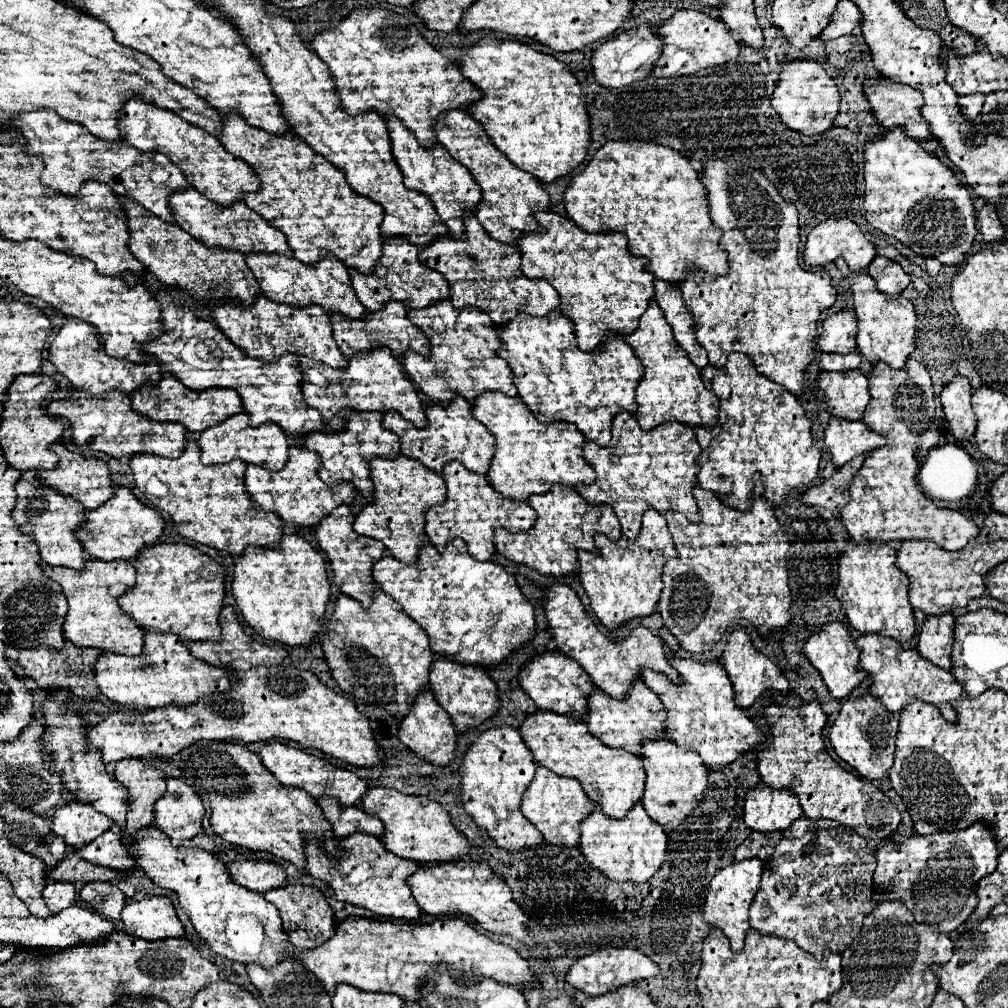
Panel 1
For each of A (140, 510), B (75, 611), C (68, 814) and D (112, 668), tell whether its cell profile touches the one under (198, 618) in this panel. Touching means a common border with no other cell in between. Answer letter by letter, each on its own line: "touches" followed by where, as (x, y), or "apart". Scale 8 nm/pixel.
A: touches (144, 550)
B: touches (124, 594)
C: apart
D: touches (168, 633)

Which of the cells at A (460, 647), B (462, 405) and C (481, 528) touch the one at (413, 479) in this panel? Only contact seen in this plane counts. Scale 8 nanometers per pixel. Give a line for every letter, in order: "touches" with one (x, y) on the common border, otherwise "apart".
A: touches (402, 560)
B: touches (420, 462)
C: touches (436, 504)

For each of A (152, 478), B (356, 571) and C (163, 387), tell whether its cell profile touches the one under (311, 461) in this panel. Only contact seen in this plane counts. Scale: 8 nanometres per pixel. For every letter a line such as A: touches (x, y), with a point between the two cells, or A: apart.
A: touches (256, 502)
B: touches (330, 512)
C: apart

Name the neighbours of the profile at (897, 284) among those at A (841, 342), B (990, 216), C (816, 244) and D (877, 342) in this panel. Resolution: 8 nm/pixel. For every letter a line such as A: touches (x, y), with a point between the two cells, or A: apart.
A: apart
B: apart
C: touches (870, 261)
D: touches (877, 287)

